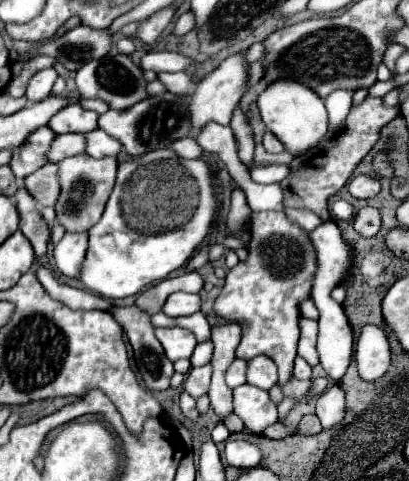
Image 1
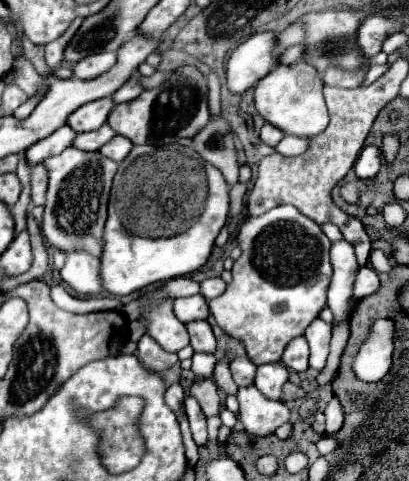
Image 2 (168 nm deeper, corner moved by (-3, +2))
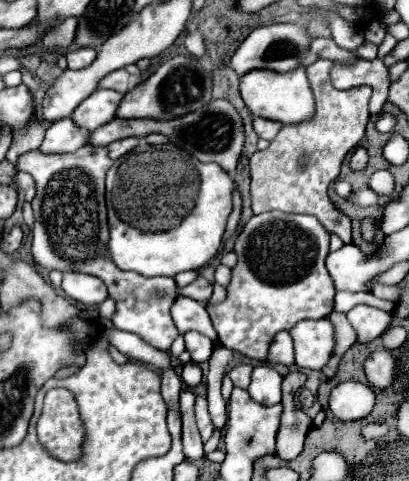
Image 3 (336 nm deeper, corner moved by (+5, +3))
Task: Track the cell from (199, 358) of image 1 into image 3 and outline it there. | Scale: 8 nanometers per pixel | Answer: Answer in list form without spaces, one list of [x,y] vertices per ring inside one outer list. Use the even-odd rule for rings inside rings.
[[[186,363],[184,369],[182,369],[182,381],[188,385],[188,387],[196,387],[200,381],[202,381],[202,371],[196,363]]]

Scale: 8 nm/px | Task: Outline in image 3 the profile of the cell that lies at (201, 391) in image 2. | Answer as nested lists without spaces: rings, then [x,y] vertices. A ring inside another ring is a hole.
[[[196,397],[196,423],[198,423],[198,429],[200,429],[200,435],[202,435],[202,441],[206,443],[214,431],[214,425],[210,421],[210,415],[208,415],[208,403],[204,397]]]

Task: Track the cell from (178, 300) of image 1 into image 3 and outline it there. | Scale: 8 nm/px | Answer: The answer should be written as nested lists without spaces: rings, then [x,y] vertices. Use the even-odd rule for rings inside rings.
[[[180,295],[176,299],[176,303],[172,305],[172,319],[180,333],[198,331],[198,333],[210,337],[214,343],[218,341],[218,335],[212,327],[208,311],[206,311],[206,303],[202,303],[202,301]]]

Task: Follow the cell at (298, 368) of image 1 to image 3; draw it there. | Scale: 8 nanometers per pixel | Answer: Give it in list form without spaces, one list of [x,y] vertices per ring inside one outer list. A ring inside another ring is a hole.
[[[280,331],[270,349],[268,349],[268,357],[266,357],[266,363],[282,363],[282,365],[292,365],[294,363],[294,345],[292,345],[292,337],[288,331]]]

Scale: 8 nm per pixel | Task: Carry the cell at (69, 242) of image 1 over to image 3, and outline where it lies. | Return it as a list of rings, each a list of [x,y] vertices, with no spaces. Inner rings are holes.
[[[64,273],[62,289],[68,297],[86,307],[100,305],[108,297],[106,285],[100,279],[84,273]]]

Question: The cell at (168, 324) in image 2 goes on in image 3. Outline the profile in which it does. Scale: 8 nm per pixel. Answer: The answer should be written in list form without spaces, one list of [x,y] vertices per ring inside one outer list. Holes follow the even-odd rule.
[[[86,145],[74,153],[40,153],[36,149],[20,155],[16,167],[34,177],[38,191],[32,199],[32,261],[44,271],[76,271],[102,279],[116,303],[112,315],[114,327],[140,335],[140,339],[154,349],[168,351],[172,341],[180,335],[170,317],[170,307],[180,295],[176,281],[172,277],[144,277],[140,273],[122,271],[108,257],[110,231],[104,201],[104,177],[112,167],[108,149],[94,145]]]

